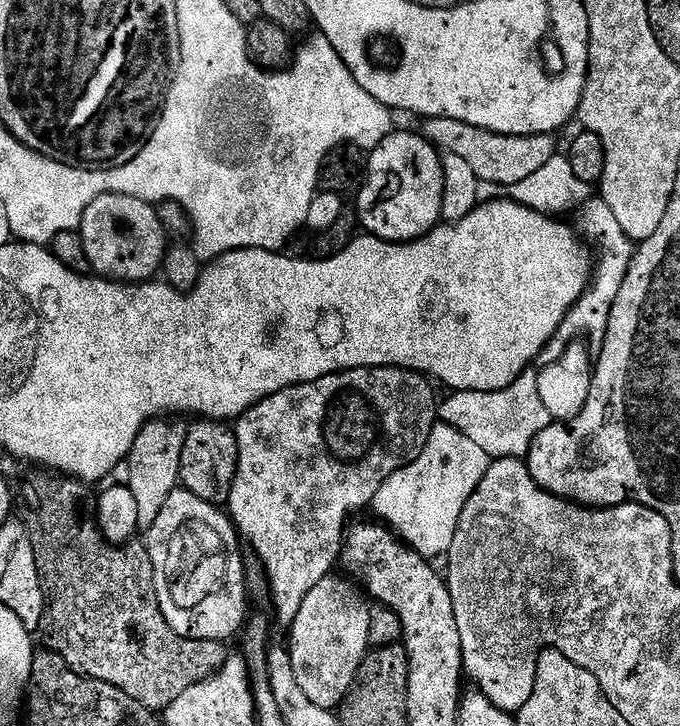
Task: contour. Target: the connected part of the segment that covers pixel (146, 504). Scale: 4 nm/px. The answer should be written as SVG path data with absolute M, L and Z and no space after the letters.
M168 418L153 420L138 434L130 450L127 462L130 466L130 482L127 488L138 501L138 522L141 529L148 529L157 520L166 498L180 484L180 463L182 446L186 442L189 425L184 422L173 422Z

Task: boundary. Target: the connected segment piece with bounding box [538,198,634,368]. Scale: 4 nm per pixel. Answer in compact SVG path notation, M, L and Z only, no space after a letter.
M591 198L579 207L578 215L580 217L577 218L575 227L578 229L579 235L594 249L594 275L589 283L588 291L564 315L564 320L558 326L558 330L550 338L547 346L541 350L538 357L540 368L558 362L558 358L562 358L562 354L566 354L569 344L584 338L580 336L588 336L587 343L590 345L591 351L596 354L600 353L606 338L614 298L618 298L618 290L622 290L622 282L630 270L634 242L628 237L626 230L622 230L622 226L618 226L614 214L610 211L610 206L606 206L606 202L602 199Z

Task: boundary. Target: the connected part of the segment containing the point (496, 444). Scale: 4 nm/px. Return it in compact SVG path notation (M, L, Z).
M532 374L520 376L510 387L497 392L453 391L445 400L443 397L439 401L438 416L443 423L454 426L466 438L472 439L493 459L527 457L534 438L554 424L550 410L546 410L538 394L538 382Z

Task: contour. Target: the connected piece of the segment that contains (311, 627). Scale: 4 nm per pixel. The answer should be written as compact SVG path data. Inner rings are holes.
M339 575L322 578L322 582L318 582L318 586L310 590L310 594L306 594L302 610L298 610L294 622L290 625L290 655L298 686L306 690L306 695L310 697L310 702L314 702L314 706L333 710L339 709L348 697L358 670L370 651L369 601L351 579Z

